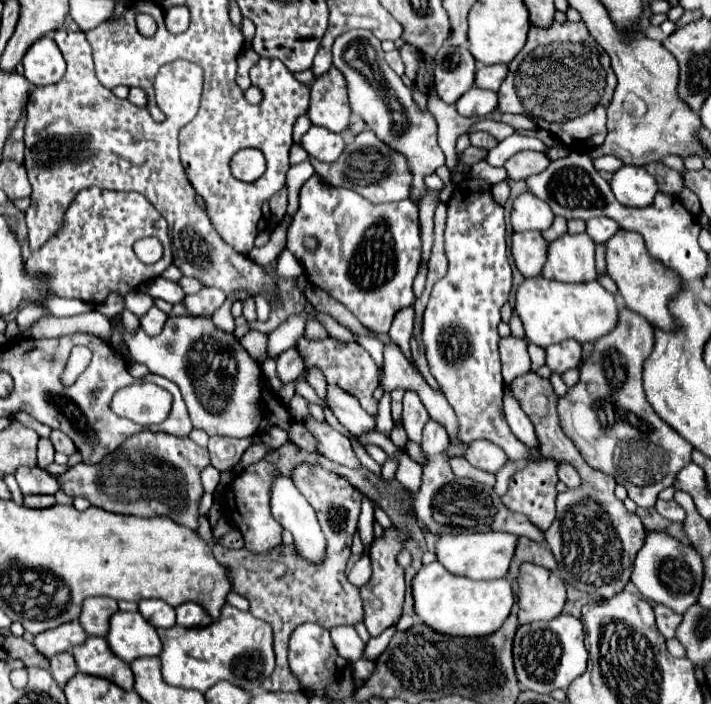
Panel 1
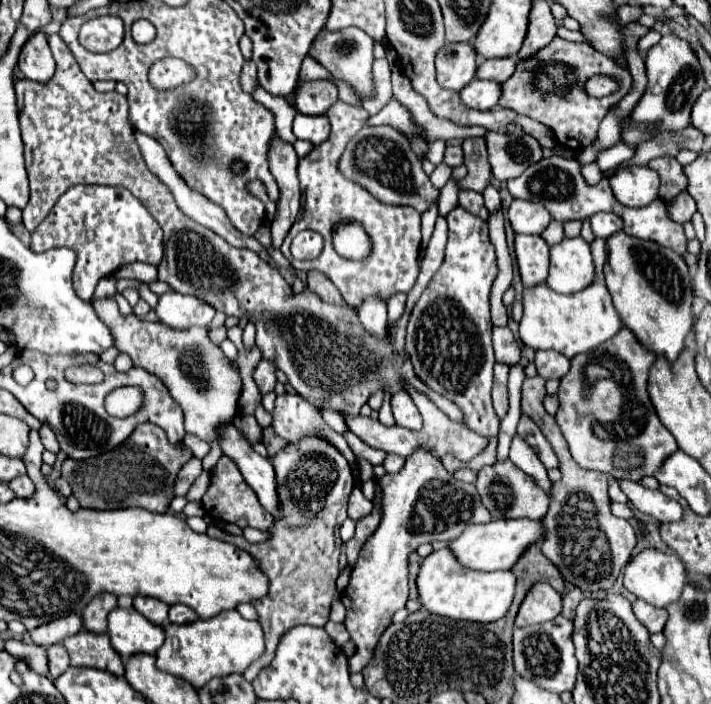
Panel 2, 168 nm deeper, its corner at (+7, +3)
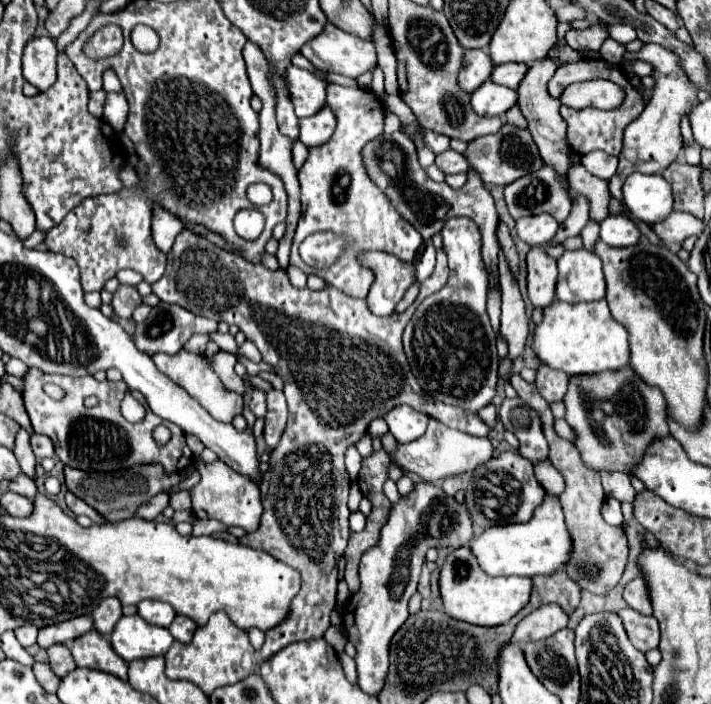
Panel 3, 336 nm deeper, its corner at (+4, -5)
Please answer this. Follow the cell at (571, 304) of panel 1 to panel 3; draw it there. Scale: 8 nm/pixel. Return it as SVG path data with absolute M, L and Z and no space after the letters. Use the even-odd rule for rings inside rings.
M558 300L552 302L544 310L542 324L536 326L532 350L544 364L562 370L568 376L620 370L630 362L628 330L612 318L606 300L580 304L564 304Z

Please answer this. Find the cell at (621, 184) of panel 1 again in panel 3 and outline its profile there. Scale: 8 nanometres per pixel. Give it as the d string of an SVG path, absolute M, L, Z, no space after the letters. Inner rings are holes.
M634 172L624 182L624 202L636 218L654 226L672 212L672 190L662 174Z

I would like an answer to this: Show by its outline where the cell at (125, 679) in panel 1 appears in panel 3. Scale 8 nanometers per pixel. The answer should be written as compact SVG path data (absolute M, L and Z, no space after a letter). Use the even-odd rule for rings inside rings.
M90 630L88 634L82 634L72 642L72 656L76 660L76 666L80 668L94 668L114 674L122 680L126 678L128 662L120 660L110 642L96 630Z

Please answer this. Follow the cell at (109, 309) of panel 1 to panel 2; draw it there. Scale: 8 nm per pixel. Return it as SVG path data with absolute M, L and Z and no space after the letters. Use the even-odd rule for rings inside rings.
M107 276L107 278L99 280L99 284L97 284L97 288L95 288L95 294L93 294L93 300L115 298L115 294L117 294L117 290L115 290L115 282L117 282L115 276Z

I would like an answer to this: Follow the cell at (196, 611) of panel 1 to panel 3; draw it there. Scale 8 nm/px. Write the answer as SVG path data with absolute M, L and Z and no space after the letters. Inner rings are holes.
M176 616L168 630L170 630L170 634L174 636L174 640L188 644L188 642L192 640L192 636L194 636L194 630L196 630L196 628L198 628L198 626L196 626L196 622L194 622L194 620L190 620L188 616Z

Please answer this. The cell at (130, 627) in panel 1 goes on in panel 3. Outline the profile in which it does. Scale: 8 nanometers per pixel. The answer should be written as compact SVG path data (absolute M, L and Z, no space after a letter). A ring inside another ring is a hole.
M138 614L122 616L112 632L112 648L126 662L150 656L162 656L172 646L172 634L168 628L152 626Z

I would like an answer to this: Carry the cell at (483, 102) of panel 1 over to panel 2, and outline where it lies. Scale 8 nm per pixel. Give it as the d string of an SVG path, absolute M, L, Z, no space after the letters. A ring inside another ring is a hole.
M475 78L469 86L465 86L459 92L459 96L461 96L461 102L473 110L489 110L497 104L501 96L499 92L501 92L501 84Z

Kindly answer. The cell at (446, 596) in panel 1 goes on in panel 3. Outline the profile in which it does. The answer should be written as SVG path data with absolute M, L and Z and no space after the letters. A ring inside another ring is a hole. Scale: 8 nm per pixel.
M462 546L446 556L440 574L440 594L444 612L456 620L464 620L476 626L498 626L508 622L518 610L522 610L532 592L532 580L522 576L488 576L476 562L472 550Z

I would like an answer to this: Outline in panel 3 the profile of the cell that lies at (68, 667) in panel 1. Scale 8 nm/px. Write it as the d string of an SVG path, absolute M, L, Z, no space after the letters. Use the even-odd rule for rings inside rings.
M54 644L54 646L50 646L48 648L48 656L50 656L50 666L54 668L54 672L60 678L76 668L74 658L70 654L70 648L66 644Z

